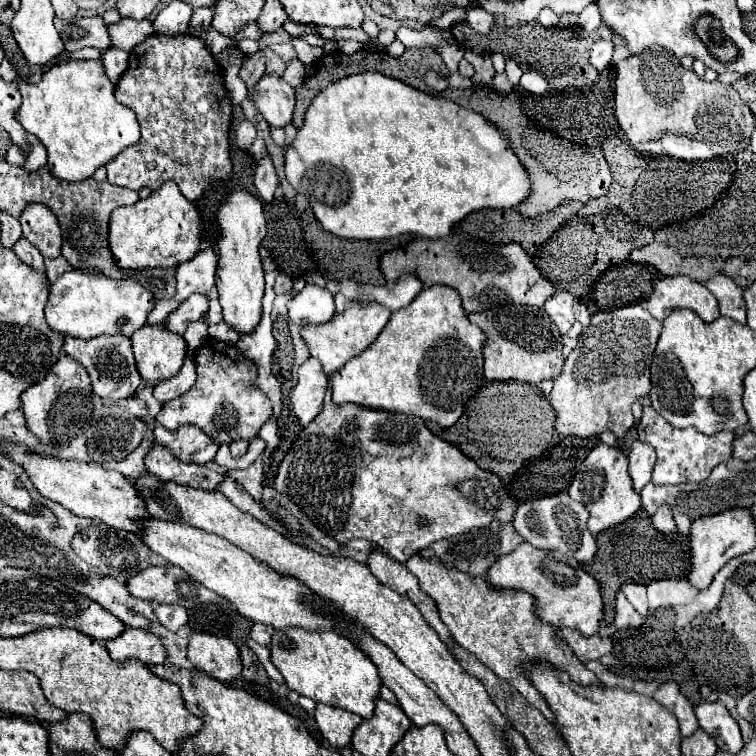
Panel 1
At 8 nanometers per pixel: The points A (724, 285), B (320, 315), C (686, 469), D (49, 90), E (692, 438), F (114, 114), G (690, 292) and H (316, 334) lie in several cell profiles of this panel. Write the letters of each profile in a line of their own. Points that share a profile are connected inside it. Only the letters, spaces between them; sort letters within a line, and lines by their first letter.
A
B
C E
D F
G
H

